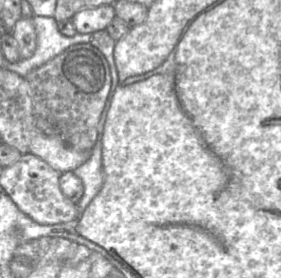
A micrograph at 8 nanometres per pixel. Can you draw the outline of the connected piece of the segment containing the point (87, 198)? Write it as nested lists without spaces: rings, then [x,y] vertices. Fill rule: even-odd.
[[[97,142],[92,149],[92,155],[90,159],[76,168],[74,173],[78,178],[82,180],[84,193],[77,204],[78,217],[83,213],[93,198],[99,193],[104,181],[104,174],[102,170],[102,155],[101,146]]]

